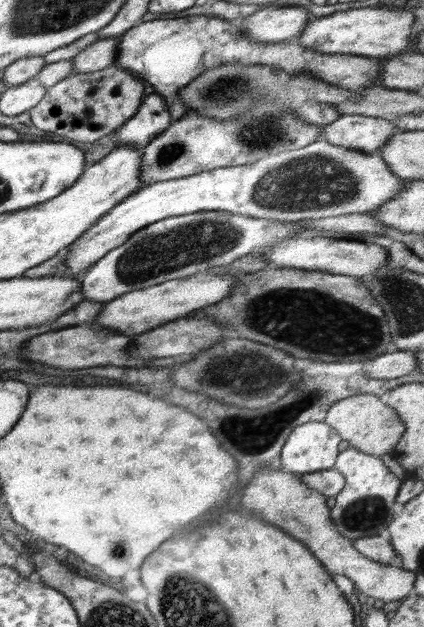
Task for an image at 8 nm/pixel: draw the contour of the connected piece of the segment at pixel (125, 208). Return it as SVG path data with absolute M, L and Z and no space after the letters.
M317 139L303 148L271 154L247 165L220 167L179 179L159 181L139 189L113 206L68 245L64 277L80 278L105 253L123 245L133 233L167 217L223 211L257 219L294 222L347 214L374 213L403 190L407 180L393 175L378 154L331 145Z

